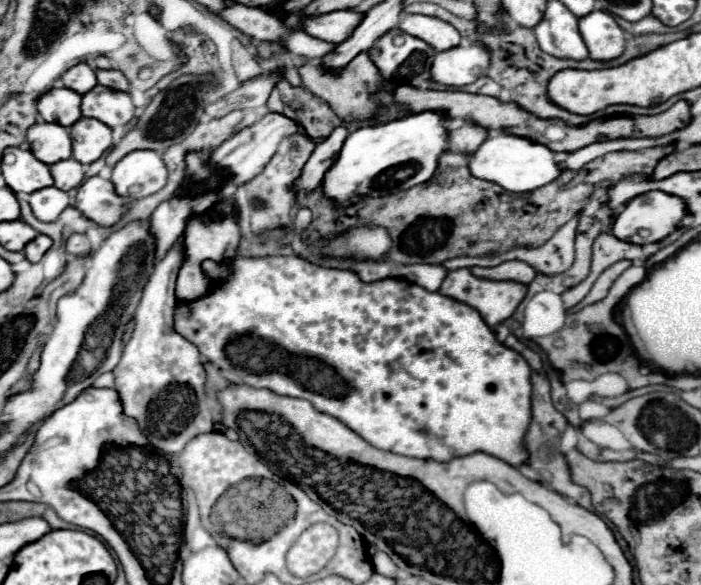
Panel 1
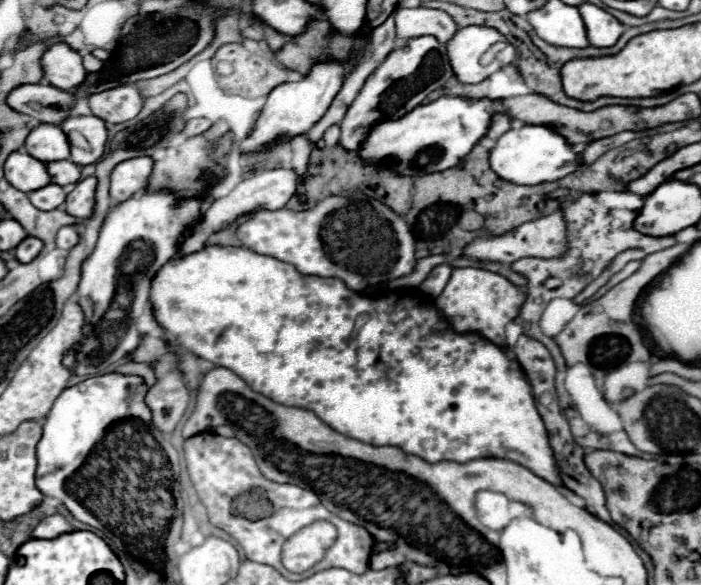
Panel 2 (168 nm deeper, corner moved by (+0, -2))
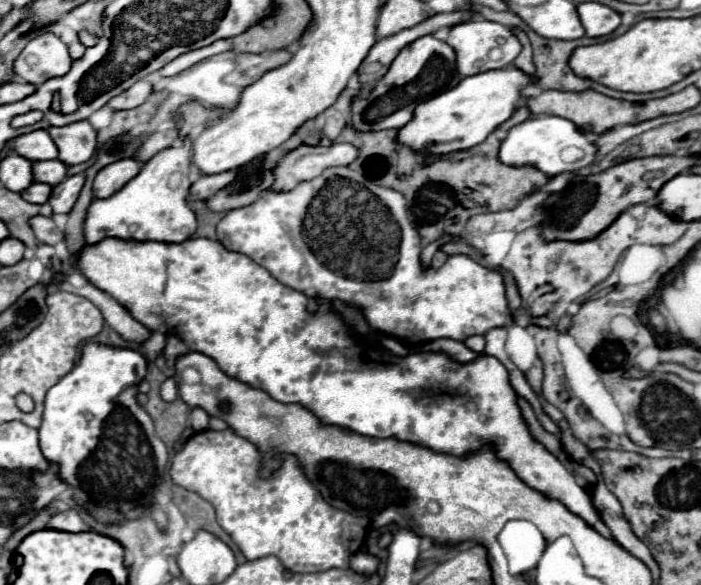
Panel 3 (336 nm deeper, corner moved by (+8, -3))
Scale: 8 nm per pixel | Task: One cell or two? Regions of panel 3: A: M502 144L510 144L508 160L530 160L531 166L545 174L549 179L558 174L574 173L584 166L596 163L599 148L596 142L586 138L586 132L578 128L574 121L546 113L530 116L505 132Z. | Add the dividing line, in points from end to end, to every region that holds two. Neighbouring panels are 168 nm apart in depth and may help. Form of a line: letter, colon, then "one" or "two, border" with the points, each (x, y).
A: one

